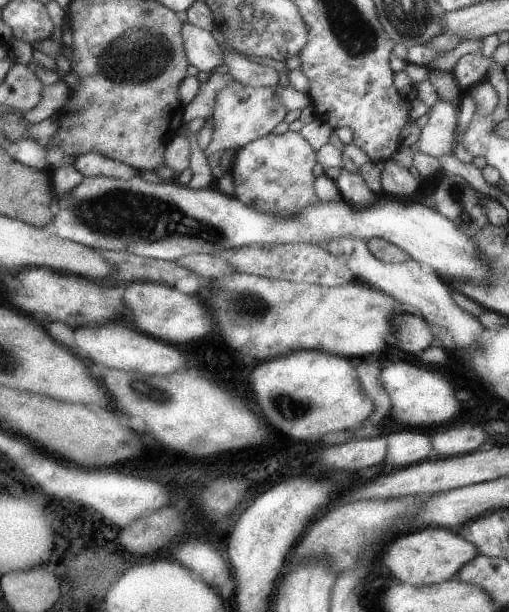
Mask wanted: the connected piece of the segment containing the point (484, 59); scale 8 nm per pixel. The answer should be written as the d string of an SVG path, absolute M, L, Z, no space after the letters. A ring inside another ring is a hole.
M478 51L462 55L450 73L458 85L460 91L476 86L479 82L485 81L486 69L493 63L487 51Z

